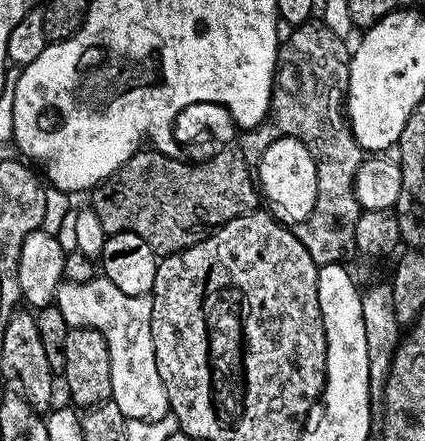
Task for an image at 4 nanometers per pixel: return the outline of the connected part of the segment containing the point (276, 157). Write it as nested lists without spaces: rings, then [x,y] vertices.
[[[279,135],[261,151],[256,165],[256,180],[263,197],[265,194],[291,223],[308,219],[318,198],[318,170],[309,149],[296,137]]]

